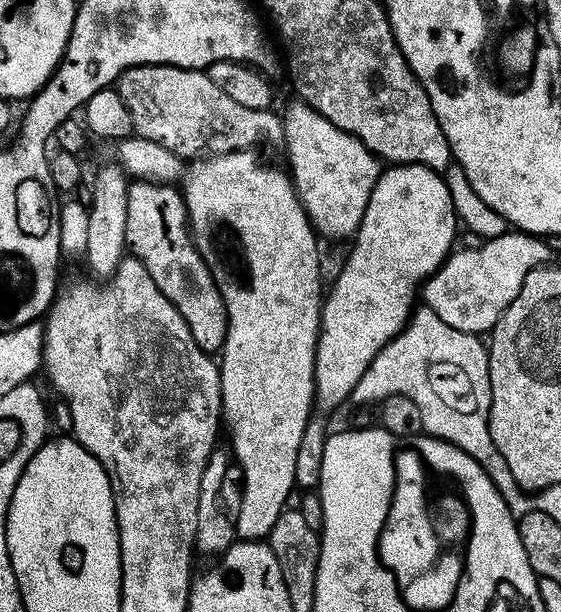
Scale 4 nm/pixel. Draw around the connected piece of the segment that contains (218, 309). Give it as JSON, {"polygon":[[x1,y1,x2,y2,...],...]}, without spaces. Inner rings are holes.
{"polygon":[[133,181,126,200,126,240,131,257,137,258,158,284,158,292,178,308,182,320,194,336,194,344,206,353,223,351,228,335,228,310,220,295,213,267,204,263,205,255,197,250,190,233,188,212,181,191,172,184]]}

